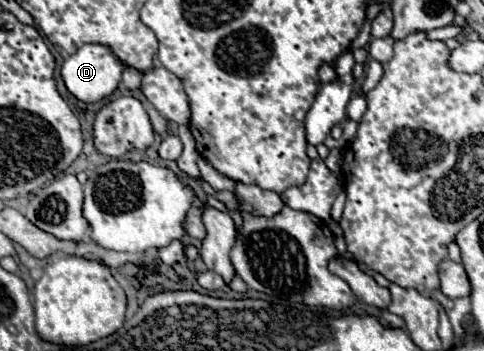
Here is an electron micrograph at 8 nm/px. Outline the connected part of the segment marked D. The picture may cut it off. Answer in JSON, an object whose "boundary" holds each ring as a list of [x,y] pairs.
{"boundary":[[[83,44],[73,56],[69,56],[63,66],[61,66],[61,76],[65,80],[67,90],[81,102],[91,104],[91,102],[99,102],[107,96],[113,94],[113,90],[119,86],[121,82],[121,72],[123,72],[123,62],[119,62],[113,52],[107,46],[101,44]]]}

